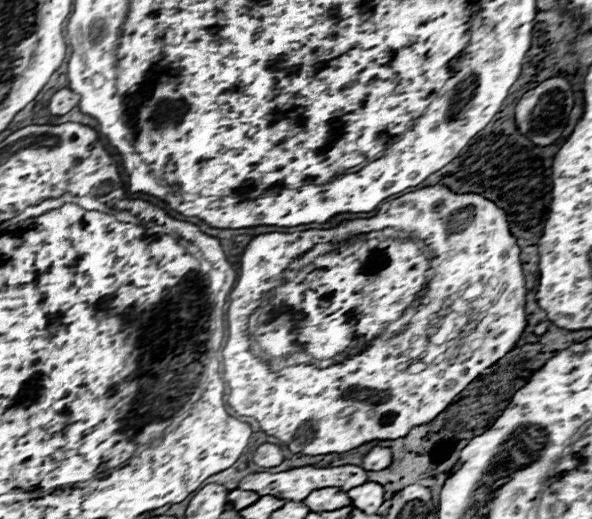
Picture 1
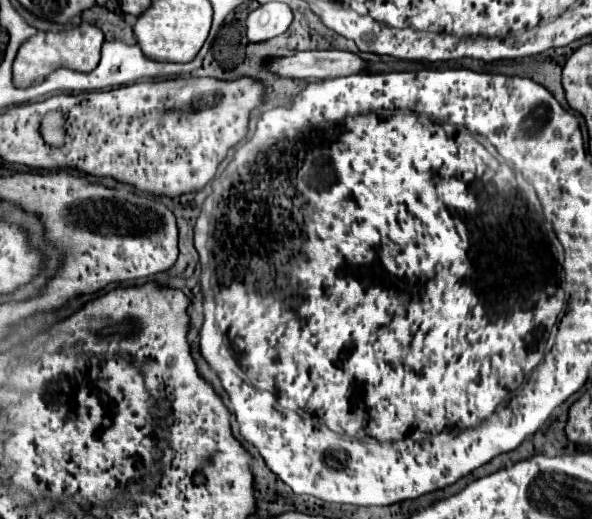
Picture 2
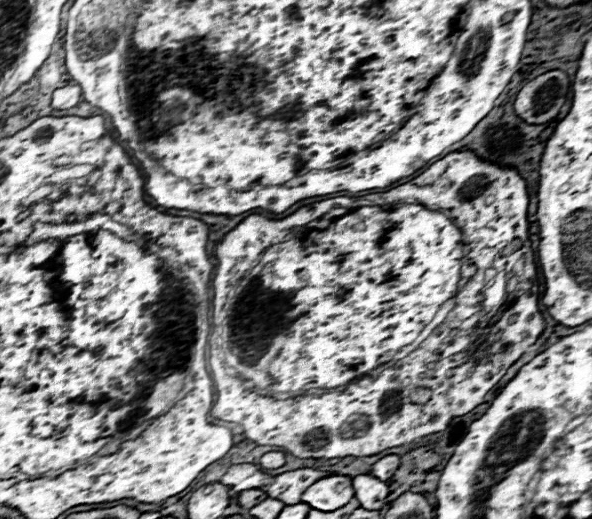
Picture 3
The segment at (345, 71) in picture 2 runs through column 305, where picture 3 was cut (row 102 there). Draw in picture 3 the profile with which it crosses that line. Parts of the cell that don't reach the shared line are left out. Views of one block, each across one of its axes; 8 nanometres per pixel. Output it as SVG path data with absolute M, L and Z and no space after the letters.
M68 84L68 86L62 86L58 90L54 90L52 94L52 108L54 110L68 110L68 108L74 108L78 106L82 100L82 90L78 84Z

